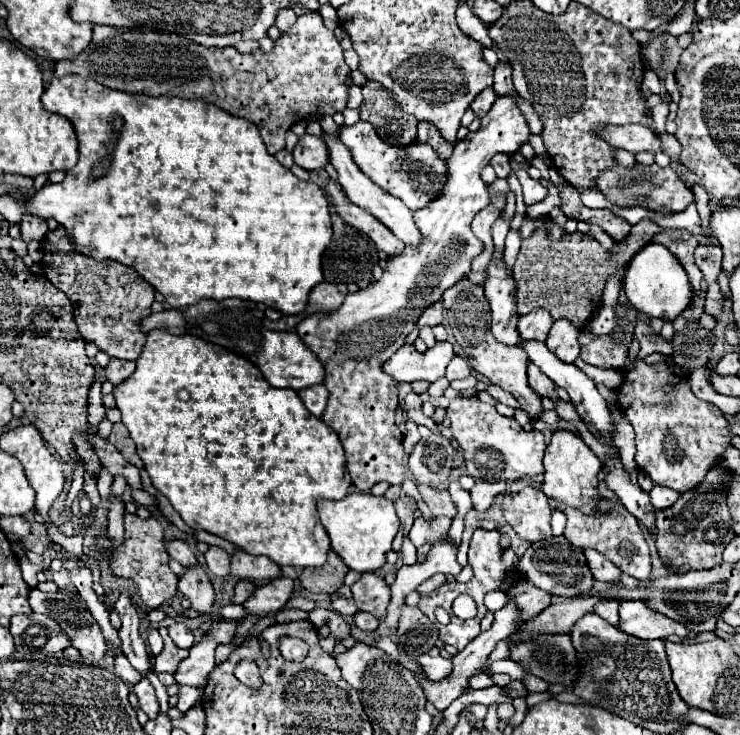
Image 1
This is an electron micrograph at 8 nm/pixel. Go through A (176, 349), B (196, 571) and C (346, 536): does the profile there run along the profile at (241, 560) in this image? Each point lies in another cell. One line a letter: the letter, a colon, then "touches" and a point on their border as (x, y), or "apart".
A: touches (261, 555)
B: apart
C: apart

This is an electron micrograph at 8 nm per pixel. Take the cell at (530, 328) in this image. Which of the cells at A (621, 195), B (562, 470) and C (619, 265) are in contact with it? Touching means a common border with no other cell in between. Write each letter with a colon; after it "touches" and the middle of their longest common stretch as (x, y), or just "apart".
A: apart
B: apart
C: touches (542, 309)

